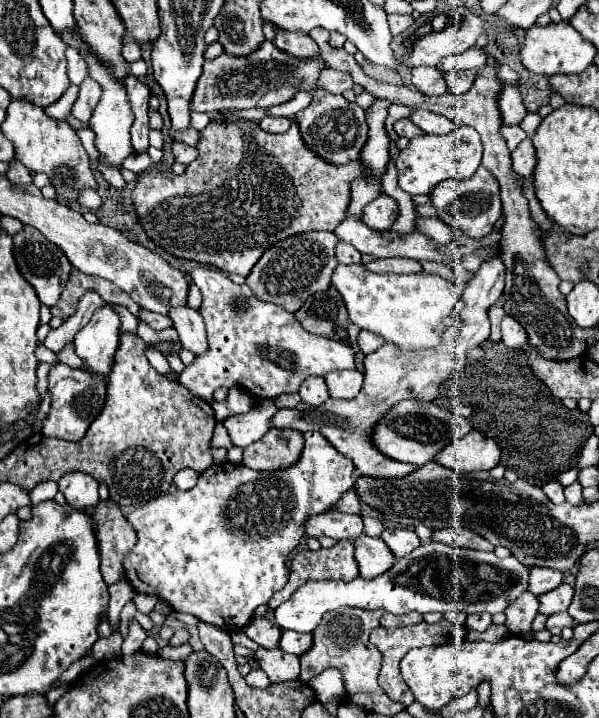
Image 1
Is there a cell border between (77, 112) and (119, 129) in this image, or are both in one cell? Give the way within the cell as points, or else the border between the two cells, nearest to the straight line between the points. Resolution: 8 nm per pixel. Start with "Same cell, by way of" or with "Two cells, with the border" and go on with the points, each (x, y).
Two cells, with the border (89, 76), (95, 79), (102, 87), (99, 105), (92, 112), (89, 126)

